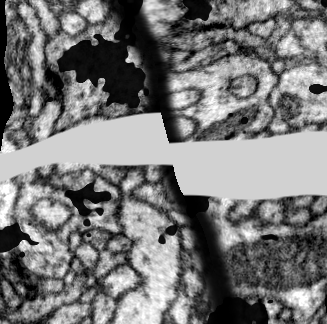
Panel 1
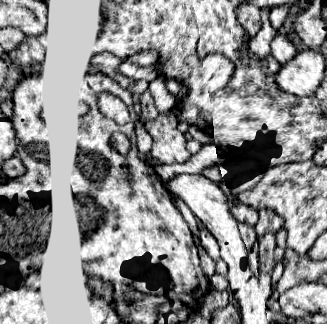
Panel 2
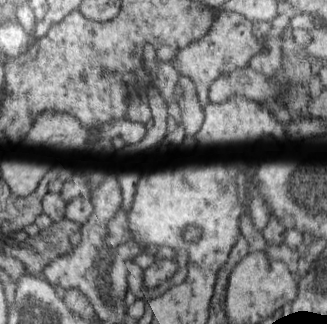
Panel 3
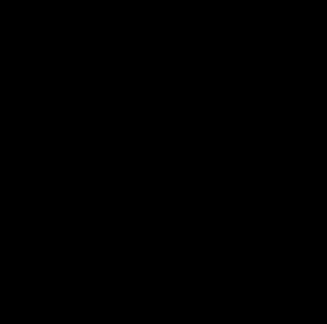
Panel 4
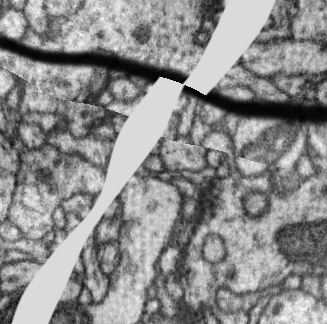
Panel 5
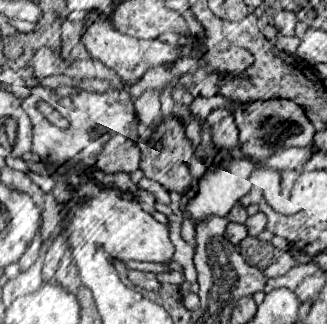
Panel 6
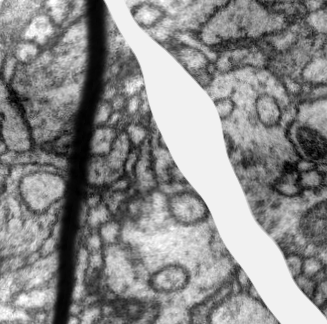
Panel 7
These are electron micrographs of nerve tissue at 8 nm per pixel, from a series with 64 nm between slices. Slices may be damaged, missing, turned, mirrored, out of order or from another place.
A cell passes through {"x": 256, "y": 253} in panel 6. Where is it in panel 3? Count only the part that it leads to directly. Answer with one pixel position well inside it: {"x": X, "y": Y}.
{"x": 54, "y": 243}

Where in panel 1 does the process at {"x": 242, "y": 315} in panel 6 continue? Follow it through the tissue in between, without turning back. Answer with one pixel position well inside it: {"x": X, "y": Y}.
{"x": 104, "y": 309}

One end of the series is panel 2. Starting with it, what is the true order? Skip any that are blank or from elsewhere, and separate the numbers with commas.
2, 5, 1, 7, 3, 6

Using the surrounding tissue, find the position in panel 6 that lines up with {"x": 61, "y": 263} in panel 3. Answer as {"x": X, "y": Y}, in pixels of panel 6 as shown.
{"x": 255, "y": 269}

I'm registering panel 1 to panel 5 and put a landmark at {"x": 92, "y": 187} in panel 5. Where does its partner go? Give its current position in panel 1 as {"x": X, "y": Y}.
{"x": 111, "y": 225}

